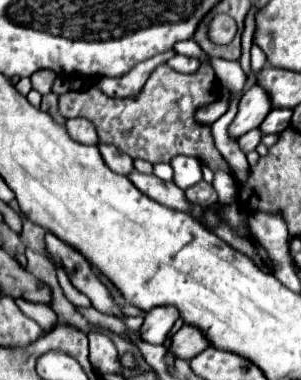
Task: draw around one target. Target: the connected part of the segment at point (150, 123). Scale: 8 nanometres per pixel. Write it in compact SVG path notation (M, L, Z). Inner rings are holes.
M161 64L149 76L145 88L135 98L109 98L97 88L83 92L65 92L59 96L59 112L65 118L87 118L95 124L99 144L113 144L133 160L149 160L151 164L170 162L177 154L191 154L203 160L211 170L223 168L229 172L221 154L217 152L209 126L201 126L193 120L199 106L205 106L219 98L219 86L215 72L209 64L201 64L195 74L179 74L167 64ZM177 110L177 120L165 120L167 112Z

